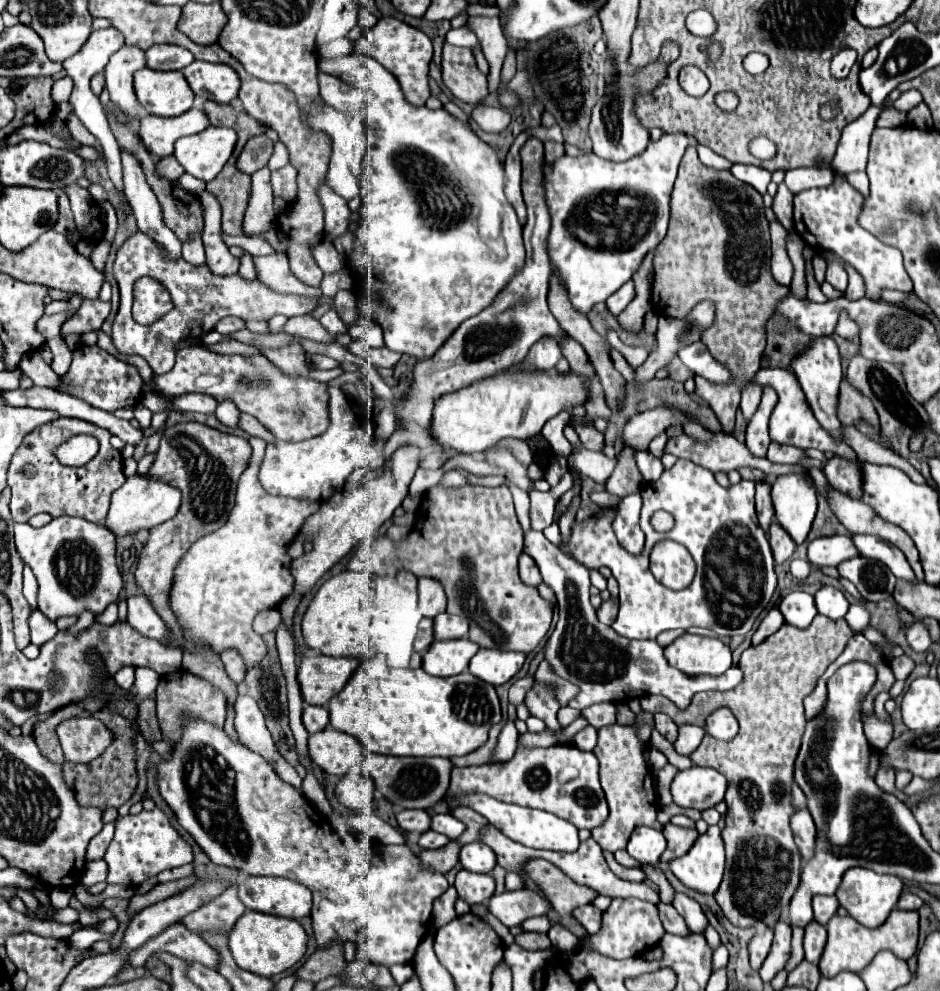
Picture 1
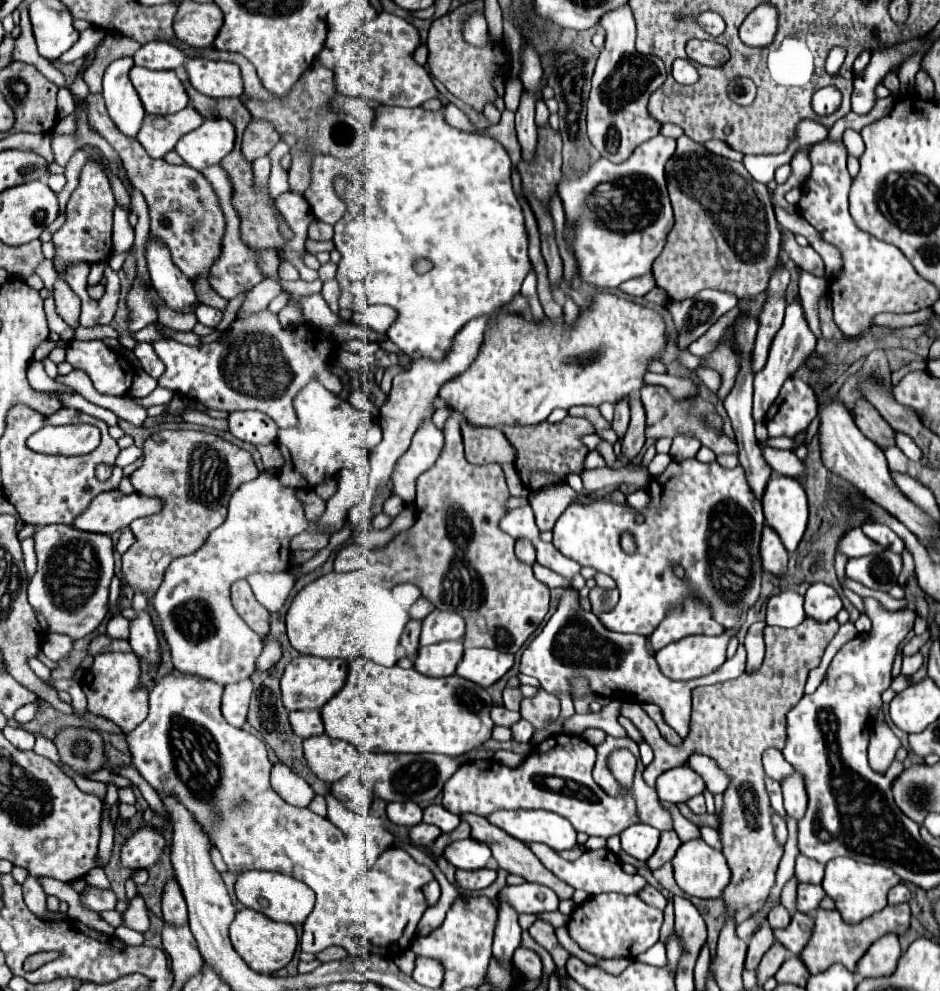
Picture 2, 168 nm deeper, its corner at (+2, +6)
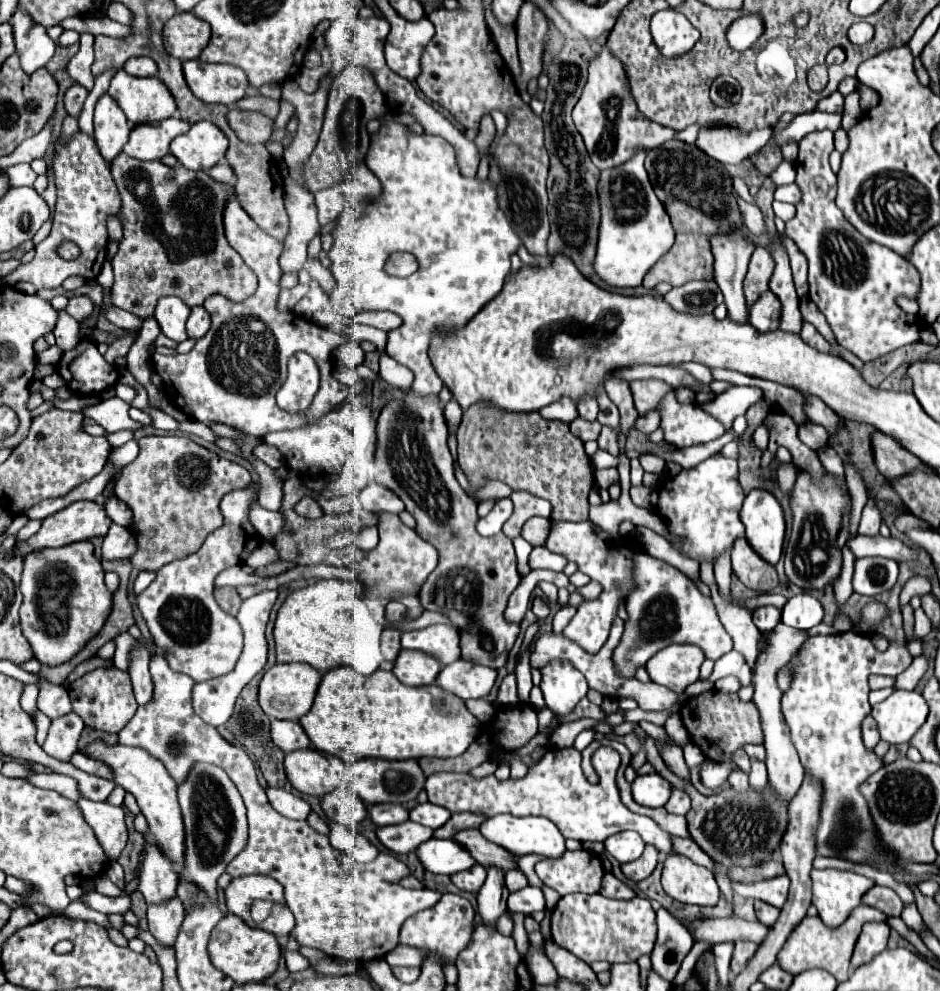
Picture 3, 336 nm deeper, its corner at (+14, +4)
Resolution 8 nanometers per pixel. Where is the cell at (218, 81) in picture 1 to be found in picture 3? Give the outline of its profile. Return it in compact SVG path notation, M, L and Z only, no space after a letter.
M186 60L184 62L184 76L186 82L192 90L192 94L208 104L224 104L224 106L232 106L234 102L242 100L246 96L246 90L250 86L244 70L230 66L230 64L206 64L202 60Z

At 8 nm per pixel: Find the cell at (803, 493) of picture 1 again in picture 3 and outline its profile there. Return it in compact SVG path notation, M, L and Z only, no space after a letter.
M752 490L742 504L740 522L746 528L746 540L752 550L774 566L782 556L786 532L778 500L766 490Z

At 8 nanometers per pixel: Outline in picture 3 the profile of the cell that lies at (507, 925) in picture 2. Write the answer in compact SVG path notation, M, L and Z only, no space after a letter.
M486 868L486 872L486 882L478 892L478 908L484 924L494 926L494 922L508 910L506 898L510 892L504 886L504 872L500 868Z

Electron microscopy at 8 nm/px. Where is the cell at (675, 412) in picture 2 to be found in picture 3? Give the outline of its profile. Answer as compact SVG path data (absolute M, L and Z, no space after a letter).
M656 378L634 380L634 382L630 382L630 388L632 388L632 394L634 394L636 410L640 414L644 414L646 410L652 410L654 404L660 400L660 396L666 394L666 382L656 380Z

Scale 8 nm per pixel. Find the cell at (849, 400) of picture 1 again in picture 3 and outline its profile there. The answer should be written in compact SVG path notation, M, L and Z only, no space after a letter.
M874 432L872 448L874 448L874 460L878 470L890 480L896 480L908 472L924 468L924 464L916 456L906 452L894 438L882 432Z

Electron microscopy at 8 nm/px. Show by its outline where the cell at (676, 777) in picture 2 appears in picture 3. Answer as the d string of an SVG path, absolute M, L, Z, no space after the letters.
M658 772L636 776L632 782L632 798L642 806L664 806L670 798L670 782Z

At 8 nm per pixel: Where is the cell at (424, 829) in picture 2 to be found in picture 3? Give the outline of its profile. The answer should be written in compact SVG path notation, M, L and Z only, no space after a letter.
M406 820L396 826L382 826L376 830L378 840L394 854L408 854L414 852L422 842L430 840L434 834L432 828Z

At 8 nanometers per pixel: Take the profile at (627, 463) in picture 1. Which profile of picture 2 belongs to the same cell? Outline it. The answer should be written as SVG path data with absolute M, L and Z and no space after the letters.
M636 394L630 396L630 410L632 410L632 420L630 420L630 426L628 426L626 434L624 434L624 438L620 440L622 442L622 454L620 456L632 462L640 454L640 450L644 446L644 440L646 440L646 436L644 436L646 416L644 416L642 402L640 402L640 398Z

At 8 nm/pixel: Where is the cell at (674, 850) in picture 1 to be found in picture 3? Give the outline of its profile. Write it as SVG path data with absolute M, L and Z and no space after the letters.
M646 846L644 854L638 860L630 864L622 864L622 874L634 882L640 882L652 874L652 870L656 868L656 862L658 862L658 850Z

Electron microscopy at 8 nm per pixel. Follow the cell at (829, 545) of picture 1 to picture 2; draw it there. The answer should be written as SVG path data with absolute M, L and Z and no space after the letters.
M852 528L850 532L846 532L836 546L842 554L846 554L848 558L858 558L858 556L866 556L872 552L882 550L882 546L878 546L876 542L870 542L870 538L866 538L862 534L860 528Z

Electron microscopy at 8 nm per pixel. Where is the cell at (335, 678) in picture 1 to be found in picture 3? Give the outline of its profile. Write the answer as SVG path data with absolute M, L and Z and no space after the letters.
M274 664L266 670L258 686L258 704L266 716L276 720L300 720L314 702L322 674L314 672L308 664Z

